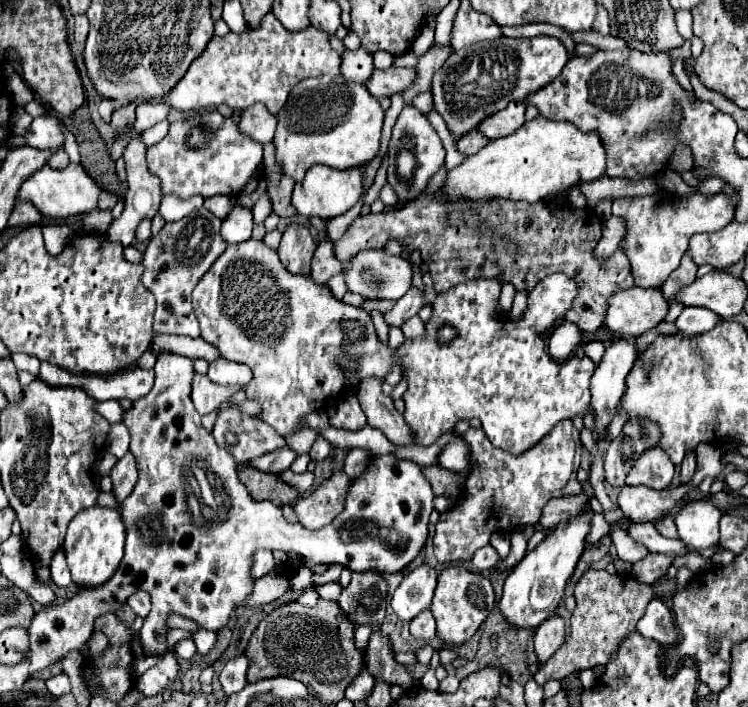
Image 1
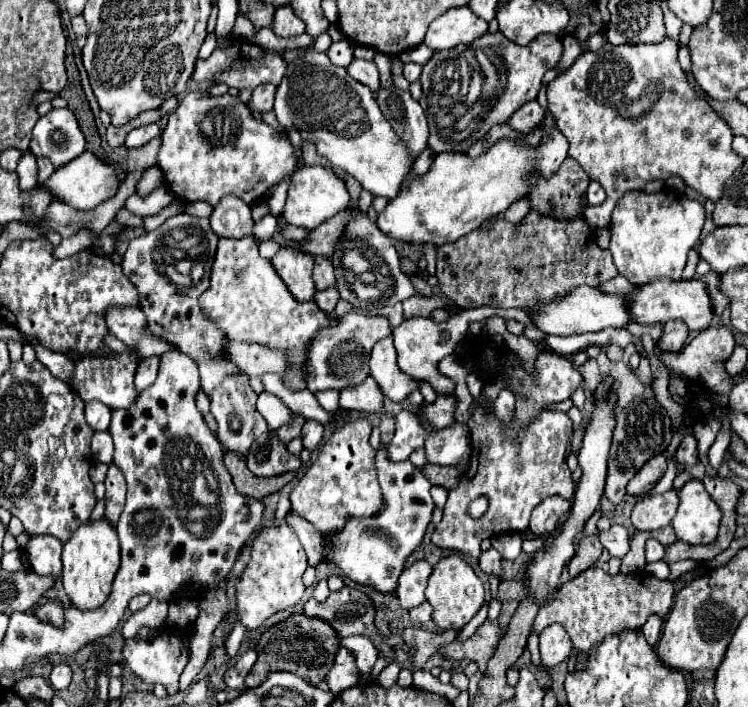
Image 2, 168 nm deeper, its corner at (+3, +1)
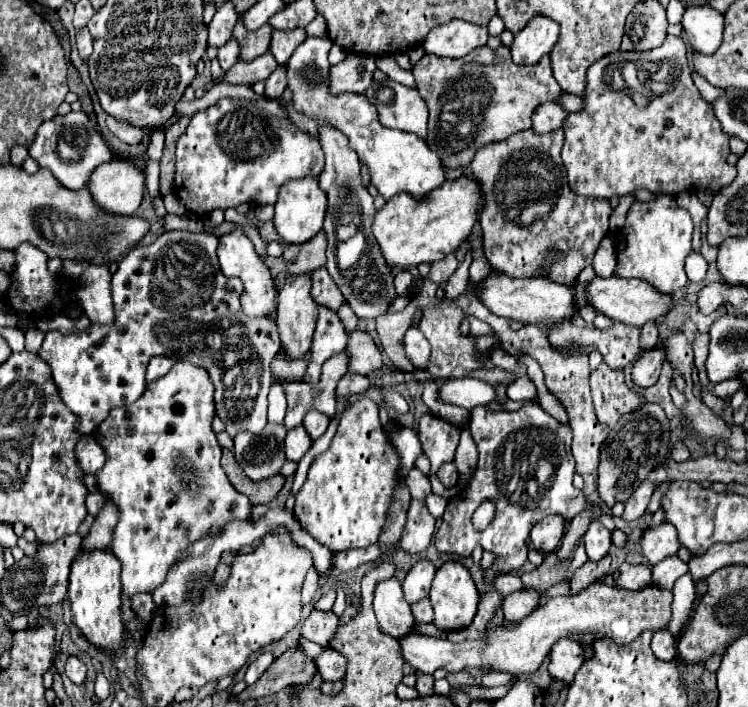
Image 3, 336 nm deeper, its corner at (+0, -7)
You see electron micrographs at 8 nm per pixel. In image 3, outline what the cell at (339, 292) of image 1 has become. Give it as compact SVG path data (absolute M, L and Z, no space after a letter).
M320 308L304 382L316 384L316 380L320 380L322 364L336 352L342 352L344 348L346 348L346 330L344 330L338 314L328 312L328 308Z

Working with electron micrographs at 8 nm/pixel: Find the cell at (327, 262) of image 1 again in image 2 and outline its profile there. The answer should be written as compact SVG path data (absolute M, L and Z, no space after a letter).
M315 256L315 268L313 268L313 282L317 290L325 290L329 286L335 286L335 274L333 264L325 256Z

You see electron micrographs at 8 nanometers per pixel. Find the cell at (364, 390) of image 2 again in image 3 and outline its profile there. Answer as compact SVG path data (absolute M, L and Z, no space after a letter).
M346 372L338 382L336 394L338 394L338 398L350 398L350 396L358 396L358 394L366 392L368 386L370 386L370 382L366 376L356 374L356 372Z

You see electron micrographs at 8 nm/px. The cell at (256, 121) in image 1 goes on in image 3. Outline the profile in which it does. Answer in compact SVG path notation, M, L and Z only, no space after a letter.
M286 64L284 66L278 66L270 76L268 76L268 80L266 80L266 96L268 98L276 98L276 96L282 96L282 92L284 92L284 88L286 88Z

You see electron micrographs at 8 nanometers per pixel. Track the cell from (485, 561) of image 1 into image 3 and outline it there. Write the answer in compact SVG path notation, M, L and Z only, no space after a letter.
M502 574L500 580L496 580L496 588L500 588L500 592L504 592L504 596L512 594L512 592L520 592L524 590L524 584L518 576L514 574Z

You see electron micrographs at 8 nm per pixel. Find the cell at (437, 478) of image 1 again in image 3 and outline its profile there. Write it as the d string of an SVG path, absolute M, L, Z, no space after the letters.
M442 464L438 470L438 480L446 486L446 488L454 488L458 484L458 470L454 464Z

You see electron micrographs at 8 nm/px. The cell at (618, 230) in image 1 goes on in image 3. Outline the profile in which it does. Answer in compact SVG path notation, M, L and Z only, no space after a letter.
M606 236L600 244L600 248L596 250L592 268L598 276L612 276L614 266L616 266L616 242L612 236Z

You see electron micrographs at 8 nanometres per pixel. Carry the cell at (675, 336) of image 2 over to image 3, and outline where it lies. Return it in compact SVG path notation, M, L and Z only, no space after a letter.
M654 348L650 352L644 352L632 366L632 382L640 388L648 388L656 384L664 360L666 360L664 348Z

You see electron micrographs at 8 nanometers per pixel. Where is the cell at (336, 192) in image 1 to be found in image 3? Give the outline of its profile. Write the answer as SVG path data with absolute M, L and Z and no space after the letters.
M318 178L288 180L280 186L278 200L274 204L274 228L286 244L302 244L322 230L326 214L326 192L320 190Z

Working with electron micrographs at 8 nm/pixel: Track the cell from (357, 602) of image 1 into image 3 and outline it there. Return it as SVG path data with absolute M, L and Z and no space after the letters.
M312 610L308 620L304 620L302 626L302 636L306 640L312 640L320 646L328 646L336 628L338 628L340 620L338 616L330 610L330 612L320 612L320 610Z

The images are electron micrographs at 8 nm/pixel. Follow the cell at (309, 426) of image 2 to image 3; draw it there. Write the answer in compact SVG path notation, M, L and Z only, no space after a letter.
M308 412L308 414L304 416L304 422L302 422L302 424L304 424L304 428L308 430L308 434L312 434L312 438L318 440L318 438L326 432L328 422L330 422L328 416L324 416L324 414L320 414L320 412Z

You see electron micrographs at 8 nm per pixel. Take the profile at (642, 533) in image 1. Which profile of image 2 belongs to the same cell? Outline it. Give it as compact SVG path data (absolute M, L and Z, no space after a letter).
M647 540L645 552L647 552L647 562L657 562L657 560L661 560L661 556L665 552L665 546L657 540Z

